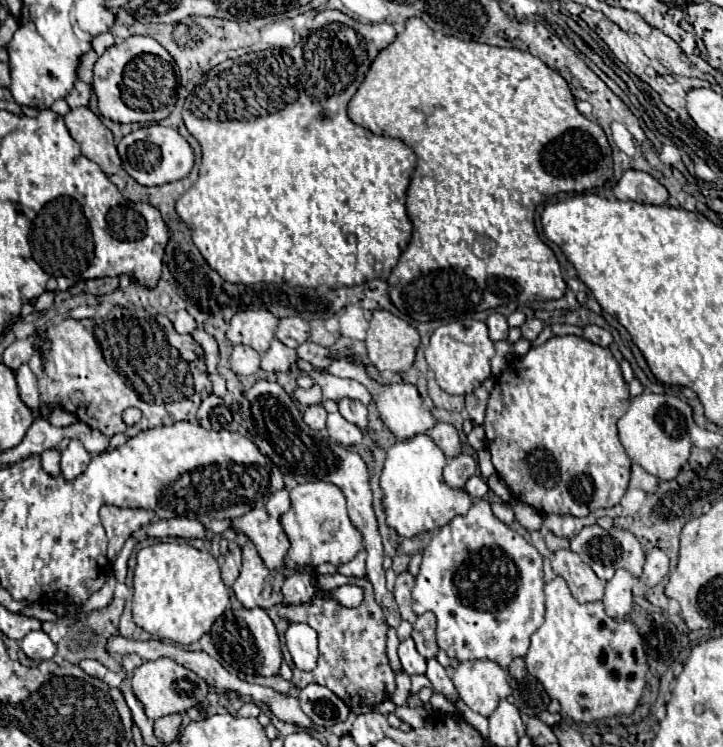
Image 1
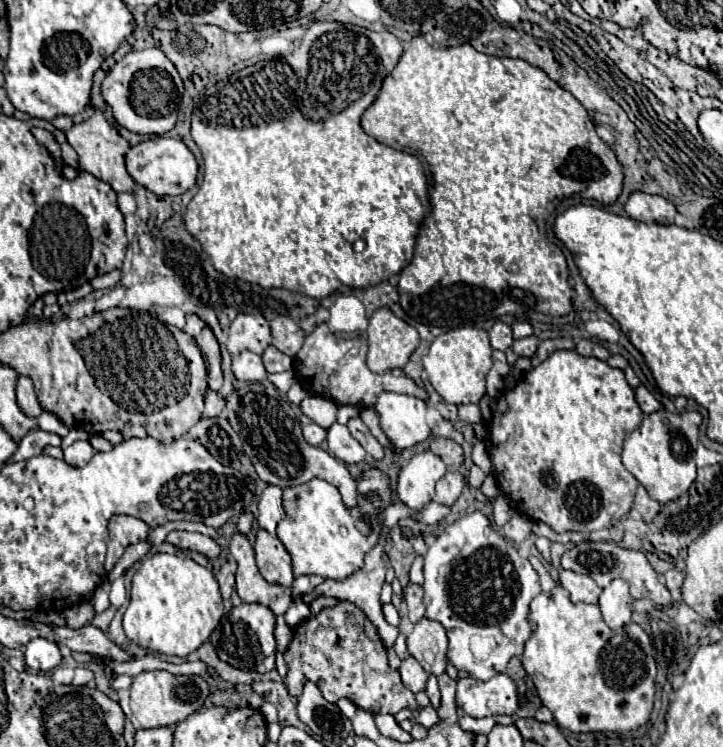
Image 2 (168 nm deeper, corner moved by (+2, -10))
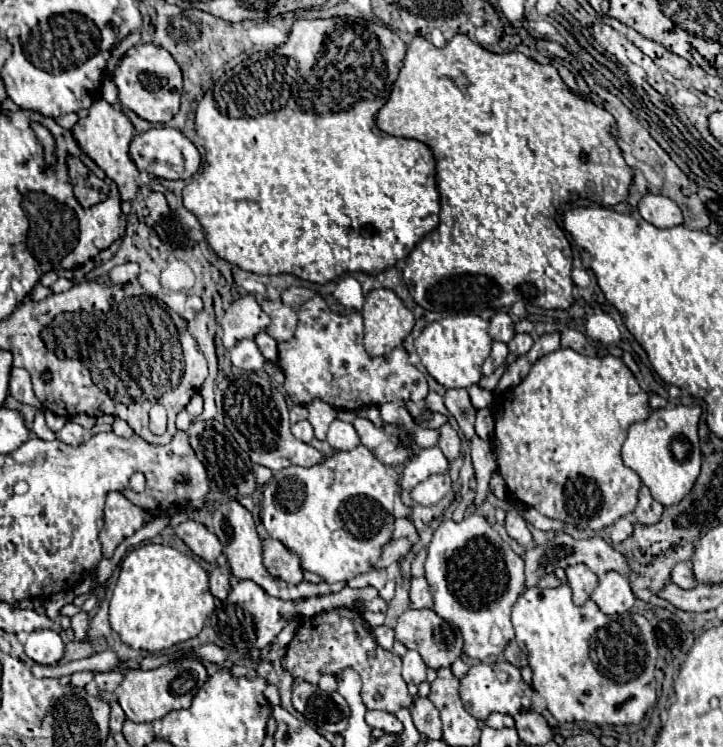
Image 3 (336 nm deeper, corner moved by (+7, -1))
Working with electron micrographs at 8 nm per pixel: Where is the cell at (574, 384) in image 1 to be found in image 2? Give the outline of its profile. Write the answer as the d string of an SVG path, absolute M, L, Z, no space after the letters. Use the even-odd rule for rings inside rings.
M554 351L538 367L526 373L520 387L514 387L496 401L488 425L488 453L496 483L520 513L550 525L554 531L592 533L610 527L614 517L626 517L632 509L638 481L622 465L620 453L626 435L640 425L642 415L634 399L634 389L626 383L620 369L596 357L582 357L576 351Z

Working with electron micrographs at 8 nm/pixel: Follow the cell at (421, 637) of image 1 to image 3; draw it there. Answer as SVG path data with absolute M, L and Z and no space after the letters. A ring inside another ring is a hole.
M405 610L395 626L395 640L405 644L409 650L419 652L423 662L433 670L451 668L451 664L463 654L463 636L433 610Z

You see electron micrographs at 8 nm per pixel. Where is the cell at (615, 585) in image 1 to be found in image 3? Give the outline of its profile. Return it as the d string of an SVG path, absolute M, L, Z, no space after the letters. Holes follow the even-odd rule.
M607 572L599 580L597 590L591 594L591 600L605 614L623 614L635 604L635 596L631 592L629 580L619 572Z

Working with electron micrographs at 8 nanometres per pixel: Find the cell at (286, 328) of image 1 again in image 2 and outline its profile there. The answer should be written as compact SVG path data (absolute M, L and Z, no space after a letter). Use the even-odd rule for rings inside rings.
M276 317L270 325L272 325L272 345L290 357L296 357L304 343L304 331L288 317Z

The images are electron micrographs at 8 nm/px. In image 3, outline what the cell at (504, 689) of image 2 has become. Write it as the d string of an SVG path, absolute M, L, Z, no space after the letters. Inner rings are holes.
M481 662L477 666L471 666L469 674L461 678L463 708L477 720L485 720L491 712L513 716L519 710L525 710L525 708L531 710L533 694L535 694L535 690L523 682L519 668L509 662L501 662L501 664L499 662L491 662L491 664Z

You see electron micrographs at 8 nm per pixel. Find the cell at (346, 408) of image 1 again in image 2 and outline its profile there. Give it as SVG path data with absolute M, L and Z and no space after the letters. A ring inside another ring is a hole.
M352 417L352 419L348 421L348 431L350 431L350 435L366 449L368 455L372 455L374 459L382 459L382 457L384 457L382 445L380 445L378 439L370 433L370 429L362 423L360 417Z

